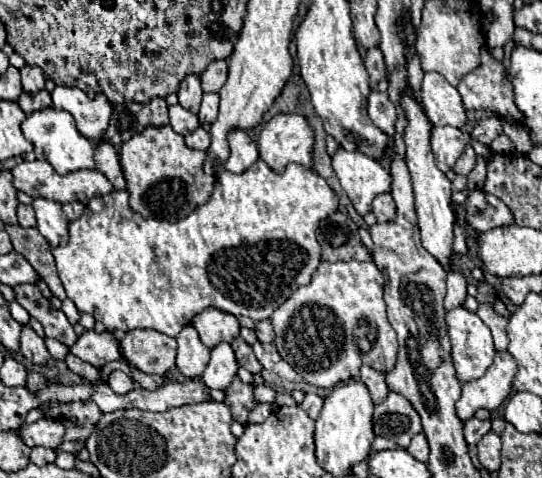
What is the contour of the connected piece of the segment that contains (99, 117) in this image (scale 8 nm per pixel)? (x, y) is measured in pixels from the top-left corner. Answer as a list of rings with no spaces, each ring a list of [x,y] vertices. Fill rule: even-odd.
[[[55,87],[53,109],[63,109],[71,113],[77,131],[87,139],[101,139],[109,125],[113,105],[107,101],[105,95],[89,99],[87,93],[77,87]]]

